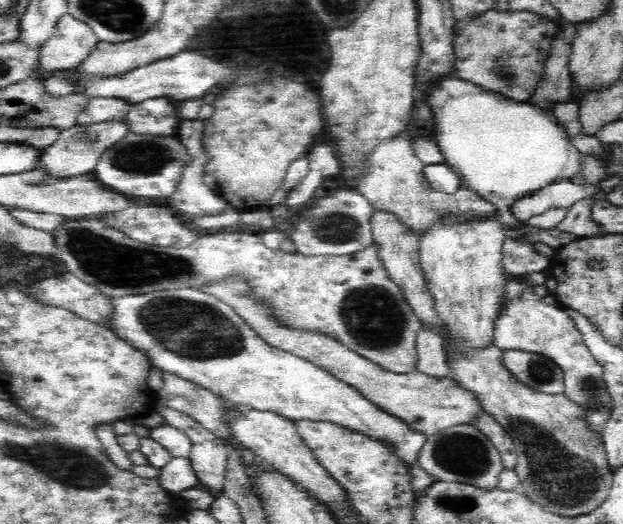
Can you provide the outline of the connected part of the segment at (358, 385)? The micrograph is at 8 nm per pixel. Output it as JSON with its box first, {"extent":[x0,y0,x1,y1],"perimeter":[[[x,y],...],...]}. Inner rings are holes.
{"extent":[202,281,489,438],"perimeter":[[[237,281],[218,283],[218,285],[212,285],[212,287],[206,287],[206,289],[202,290],[214,294],[218,299],[232,305],[234,310],[250,324],[250,327],[254,328],[270,345],[321,367],[336,379],[353,387],[371,405],[376,406],[383,413],[399,419],[408,429],[426,438],[441,435],[450,427],[476,426],[476,423],[484,415],[489,415],[486,408],[484,408],[484,404],[482,404],[482,400],[480,400],[480,394],[460,385],[460,382],[451,375],[438,377],[428,375],[418,369],[408,373],[388,371],[377,363],[364,359],[361,355],[350,351],[341,343],[333,341],[333,339],[279,327],[270,318],[268,310],[262,304],[258,304],[251,297],[245,297],[247,287],[237,283]]]}

